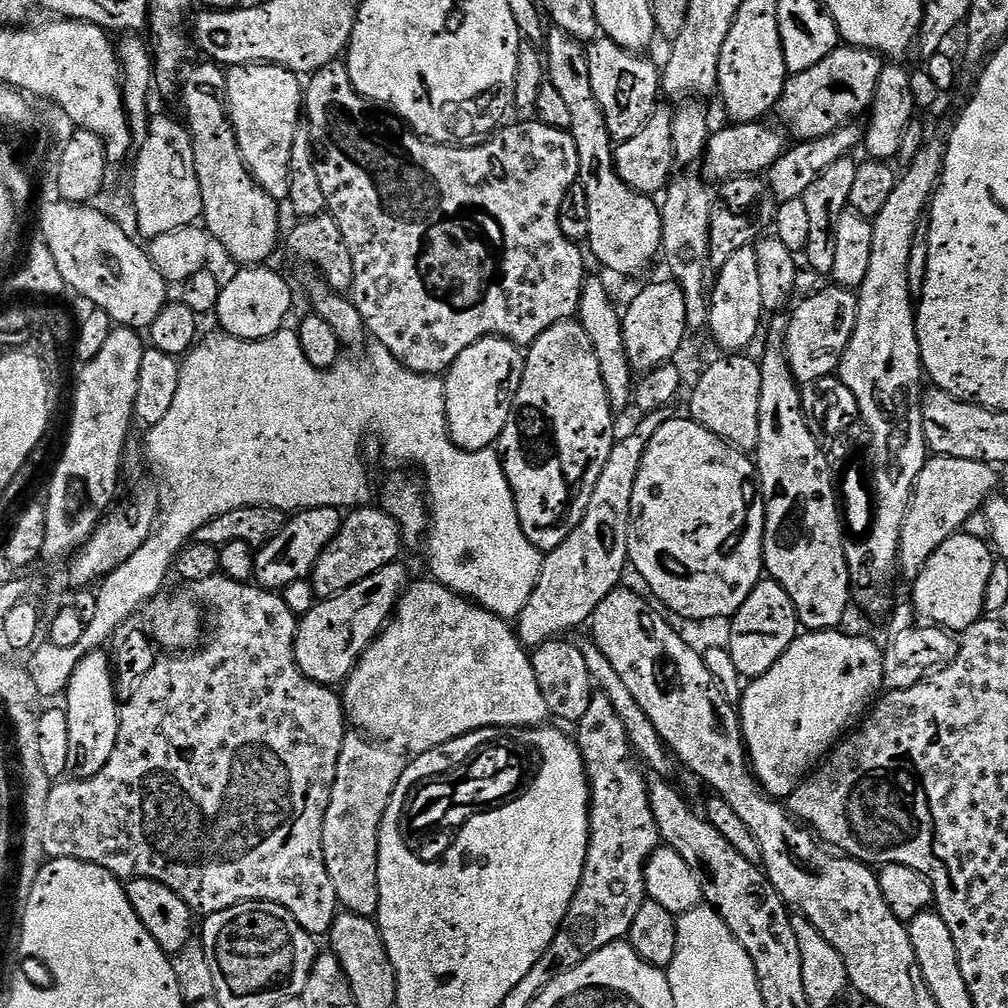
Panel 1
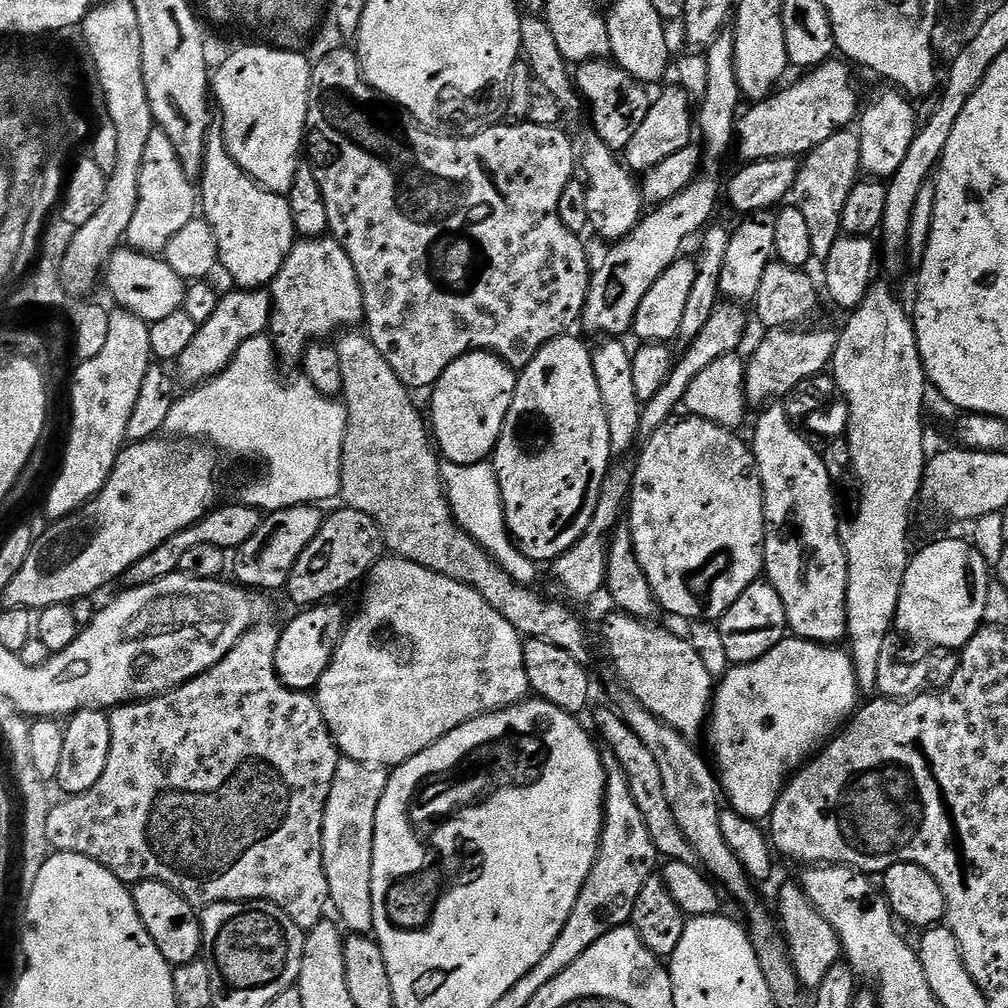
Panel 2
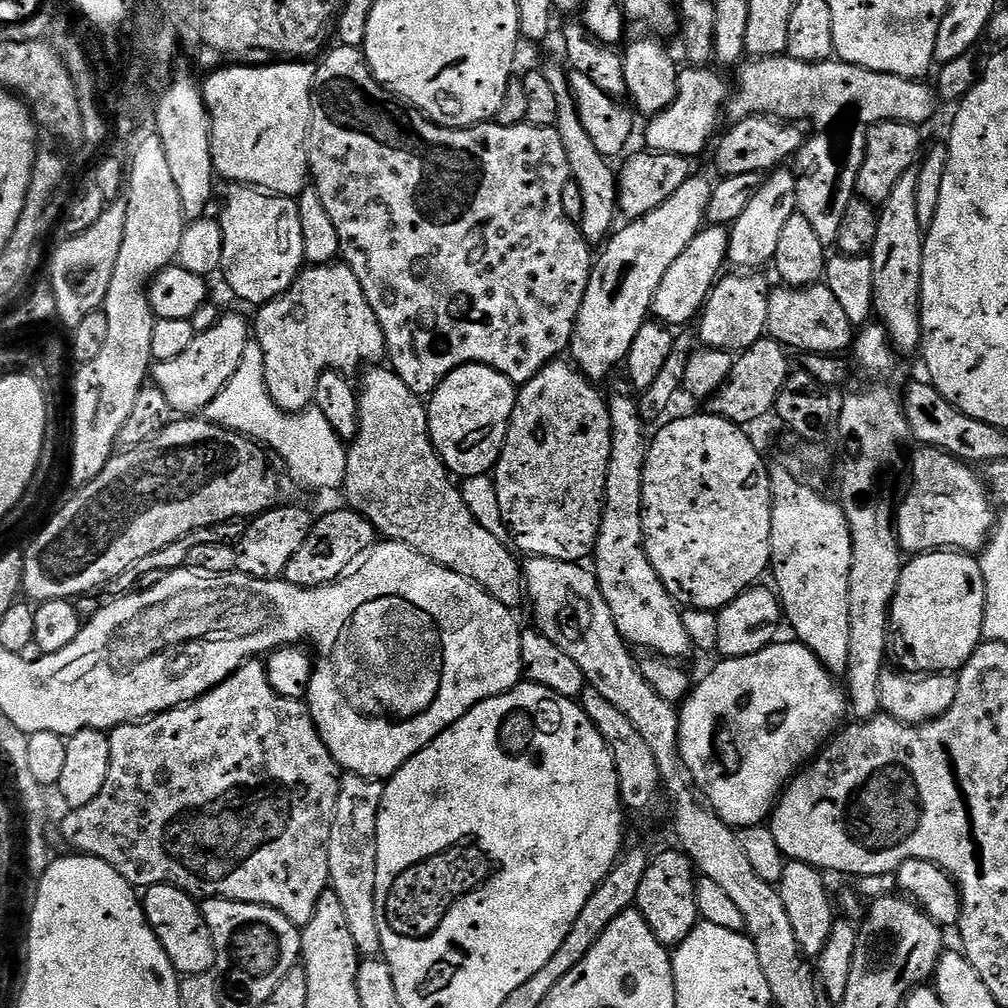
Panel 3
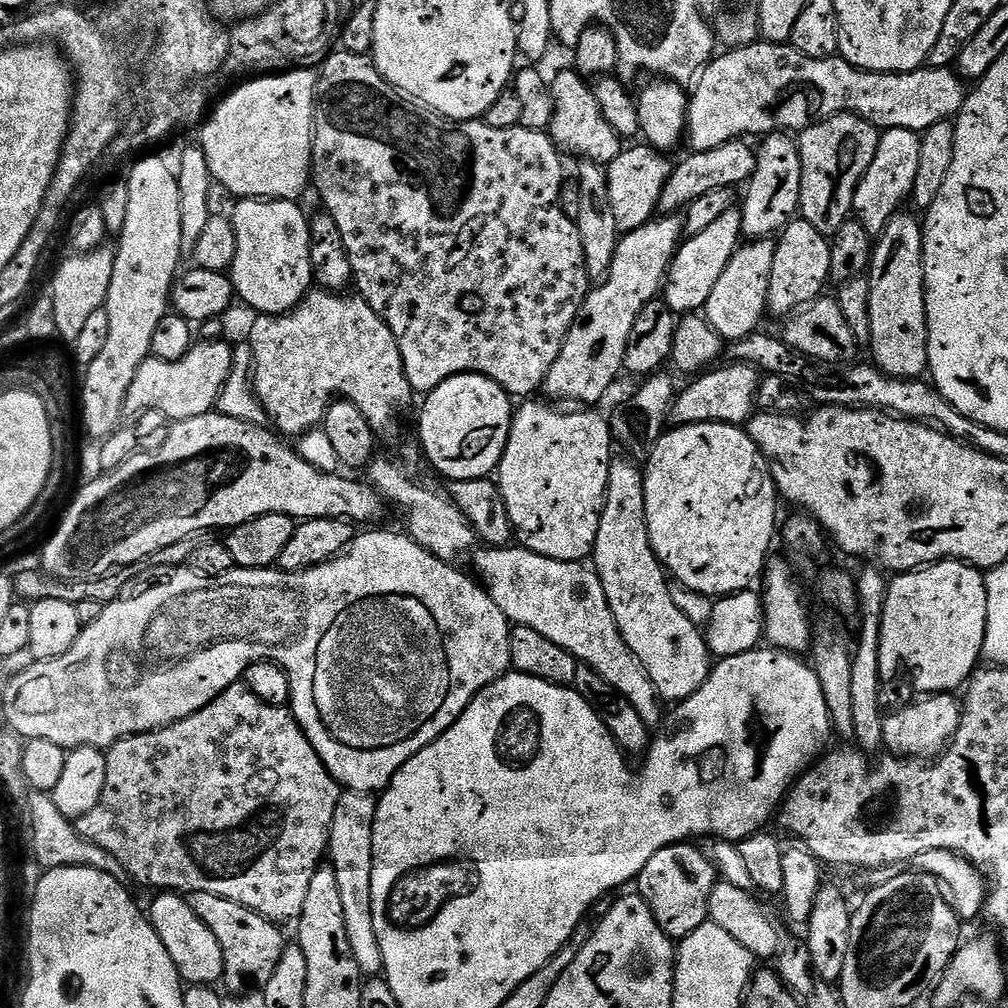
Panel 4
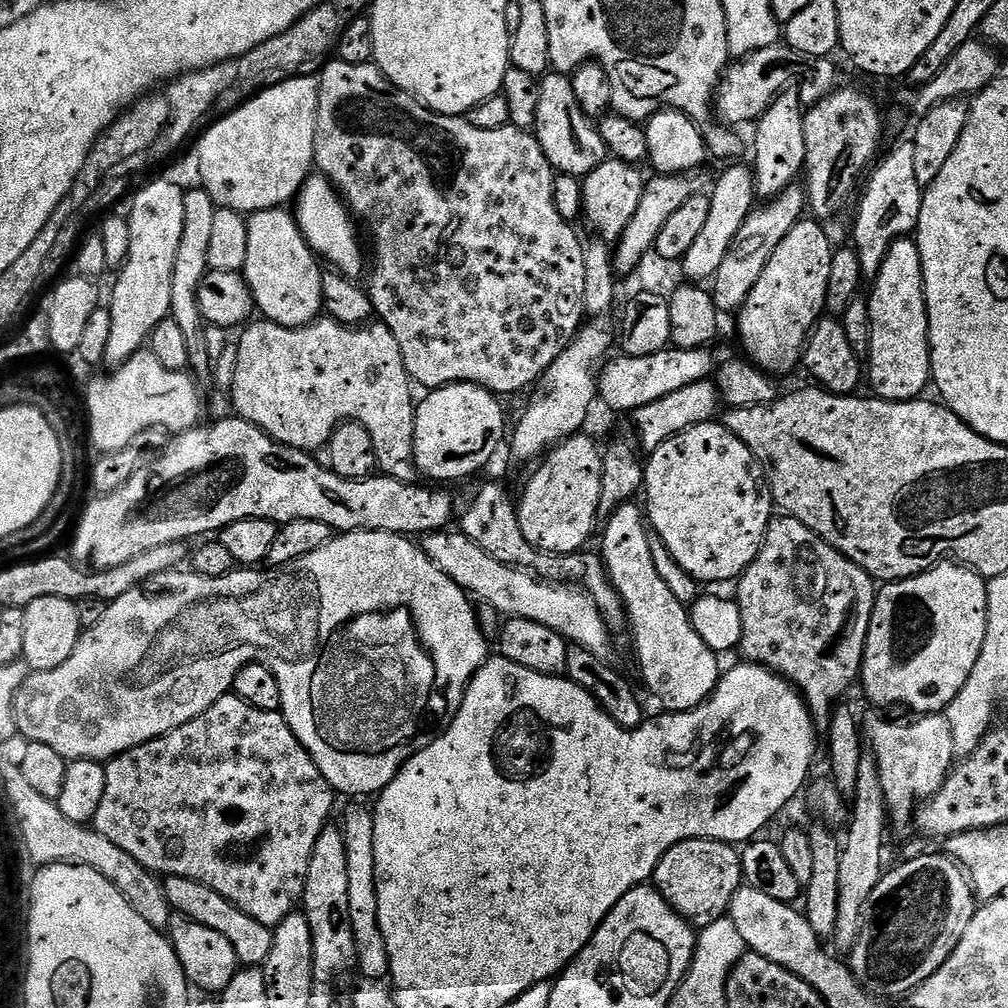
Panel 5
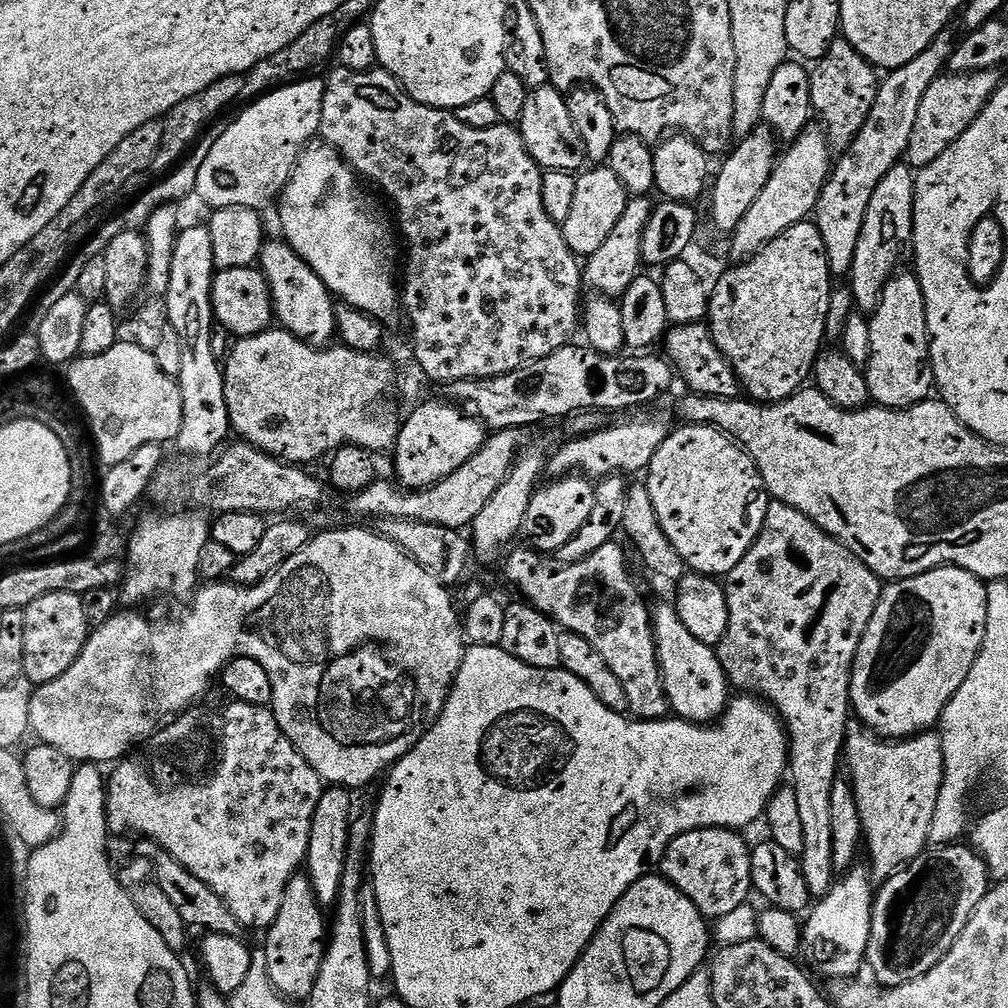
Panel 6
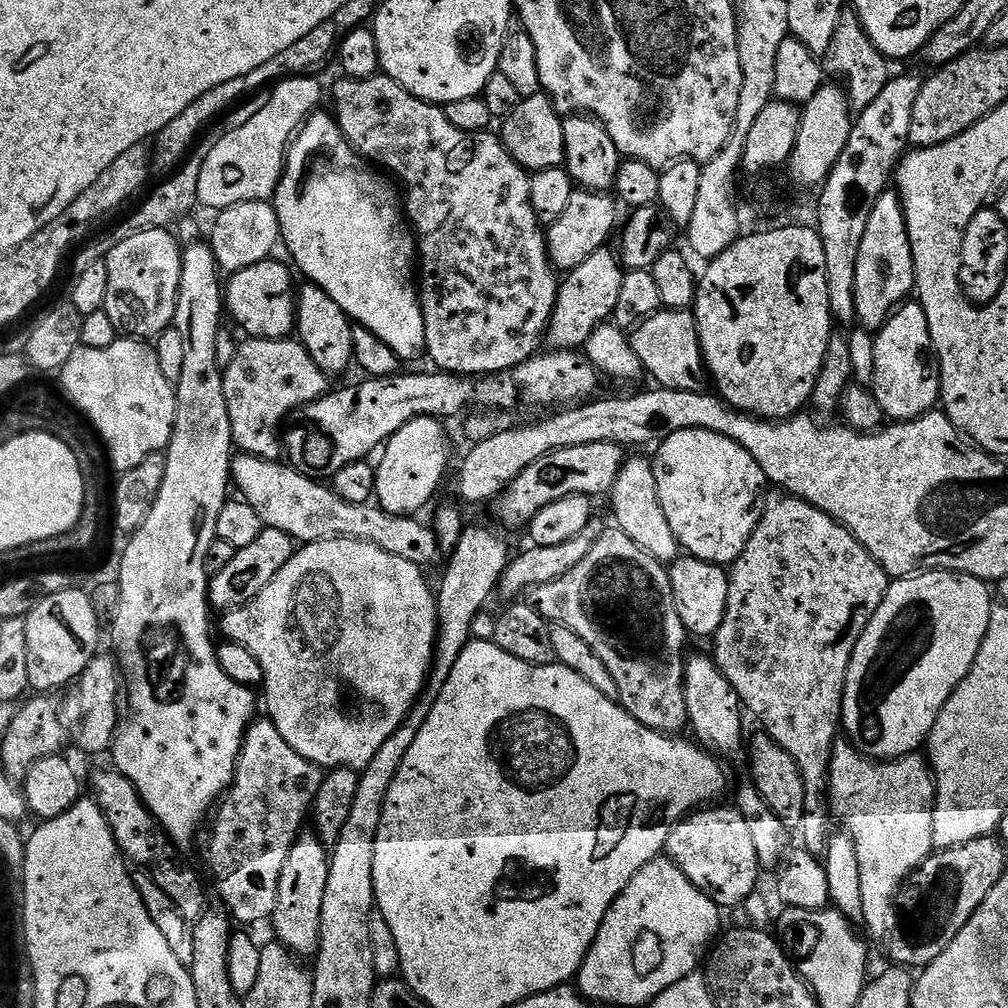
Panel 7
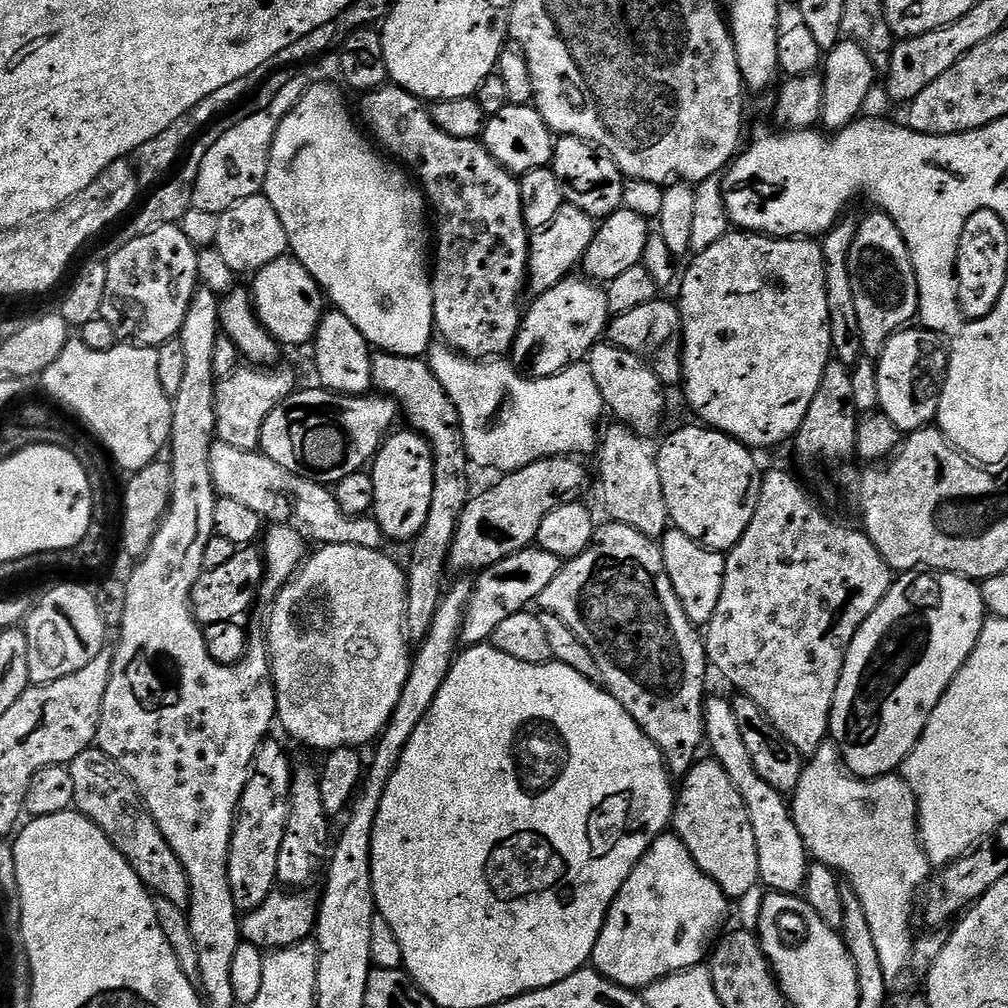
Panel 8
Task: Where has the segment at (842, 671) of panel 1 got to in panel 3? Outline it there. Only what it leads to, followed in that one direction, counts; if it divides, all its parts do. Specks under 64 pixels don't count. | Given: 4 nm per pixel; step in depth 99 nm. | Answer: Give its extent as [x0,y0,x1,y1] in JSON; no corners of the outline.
[679,642,846,830]

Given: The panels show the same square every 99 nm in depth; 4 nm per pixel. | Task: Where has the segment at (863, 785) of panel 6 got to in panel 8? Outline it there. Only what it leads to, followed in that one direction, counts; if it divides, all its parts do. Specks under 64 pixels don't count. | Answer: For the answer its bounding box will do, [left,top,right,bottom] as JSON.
[790,738,930,986]

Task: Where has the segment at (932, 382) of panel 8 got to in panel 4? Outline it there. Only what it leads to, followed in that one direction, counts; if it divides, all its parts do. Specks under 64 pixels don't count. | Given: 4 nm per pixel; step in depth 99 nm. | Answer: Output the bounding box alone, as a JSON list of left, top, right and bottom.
[870,210,928,380]

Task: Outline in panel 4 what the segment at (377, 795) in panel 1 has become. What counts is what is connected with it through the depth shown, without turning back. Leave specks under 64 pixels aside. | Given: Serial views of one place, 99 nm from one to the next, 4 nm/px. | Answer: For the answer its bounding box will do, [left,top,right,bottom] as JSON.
[327,791,384,978]

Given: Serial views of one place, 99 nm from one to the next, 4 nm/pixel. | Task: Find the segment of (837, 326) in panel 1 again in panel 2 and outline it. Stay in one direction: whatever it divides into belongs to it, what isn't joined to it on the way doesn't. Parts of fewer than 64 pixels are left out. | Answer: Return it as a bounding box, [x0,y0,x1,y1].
[744,328,837,410]

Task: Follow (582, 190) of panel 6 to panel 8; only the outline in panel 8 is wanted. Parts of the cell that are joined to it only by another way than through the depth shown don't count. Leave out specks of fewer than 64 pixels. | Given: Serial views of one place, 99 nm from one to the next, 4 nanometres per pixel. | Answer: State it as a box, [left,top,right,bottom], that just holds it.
[527,203,597,297]

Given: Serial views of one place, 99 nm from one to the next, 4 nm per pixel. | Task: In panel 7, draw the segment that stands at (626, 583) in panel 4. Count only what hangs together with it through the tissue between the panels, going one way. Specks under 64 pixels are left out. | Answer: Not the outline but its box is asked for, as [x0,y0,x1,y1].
[684,655,746,757]

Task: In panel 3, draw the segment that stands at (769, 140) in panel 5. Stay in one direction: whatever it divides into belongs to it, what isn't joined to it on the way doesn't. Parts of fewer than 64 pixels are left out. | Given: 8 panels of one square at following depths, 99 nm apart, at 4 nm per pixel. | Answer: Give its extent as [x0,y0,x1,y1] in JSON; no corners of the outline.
[727,166,797,270]

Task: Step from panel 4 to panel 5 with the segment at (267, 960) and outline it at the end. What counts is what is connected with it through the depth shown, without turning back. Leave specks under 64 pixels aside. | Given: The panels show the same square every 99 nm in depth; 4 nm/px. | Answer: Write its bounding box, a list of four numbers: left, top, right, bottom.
[163,876,272,965]

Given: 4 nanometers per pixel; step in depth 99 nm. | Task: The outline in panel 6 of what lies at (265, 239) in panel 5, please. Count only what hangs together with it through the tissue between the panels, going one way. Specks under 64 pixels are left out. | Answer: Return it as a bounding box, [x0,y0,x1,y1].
[258,239,337,349]

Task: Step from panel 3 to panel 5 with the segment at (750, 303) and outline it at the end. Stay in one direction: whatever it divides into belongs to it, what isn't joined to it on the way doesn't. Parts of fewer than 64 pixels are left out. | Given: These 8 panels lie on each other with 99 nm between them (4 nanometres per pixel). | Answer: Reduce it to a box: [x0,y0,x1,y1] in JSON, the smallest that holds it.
[710,186,807,313]

